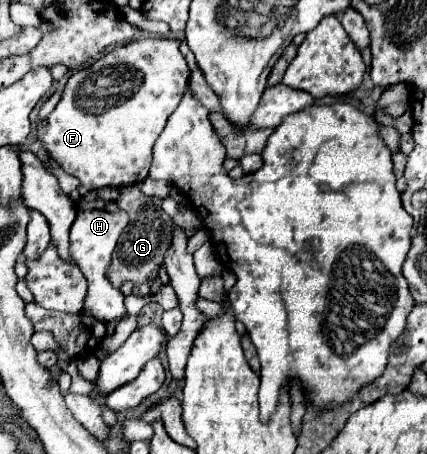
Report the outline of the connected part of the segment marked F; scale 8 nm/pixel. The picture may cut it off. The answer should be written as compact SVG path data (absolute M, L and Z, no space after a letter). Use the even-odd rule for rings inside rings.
M140 38L140 40L132 40L130 44L124 44L124 46L116 46L112 52L104 54L100 60L96 60L92 66L84 68L84 70L78 70L74 72L70 78L68 78L68 84L62 92L62 98L58 102L58 106L54 108L54 112L48 116L46 124L38 122L38 138L42 140L44 148L48 150L48 154L62 166L64 172L68 172L70 176L76 176L80 180L80 184L86 188L86 190L96 190L96 188L104 188L104 186L128 186L128 184L140 184L142 180L146 180L148 176L148 168L150 168L150 162L152 162L152 146L154 142L158 140L160 132L164 130L166 126L166 120L168 116L174 112L174 108L180 104L186 88L188 88L188 78L190 78L190 70L186 66L186 60L180 52L180 40L172 40L172 38ZM114 86L120 86L124 88L120 94L112 94L112 96L106 96L106 98L96 98L94 92L98 88L114 88Z

